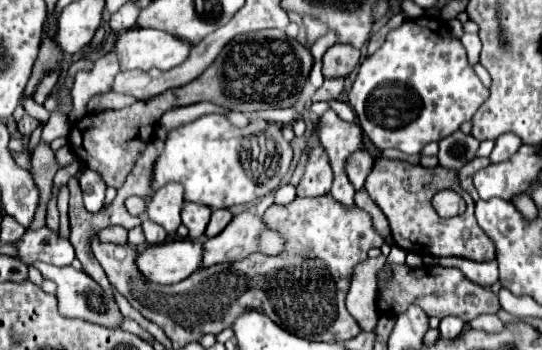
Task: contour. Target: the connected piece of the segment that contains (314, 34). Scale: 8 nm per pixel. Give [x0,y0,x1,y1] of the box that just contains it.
[303,16,327,44]

